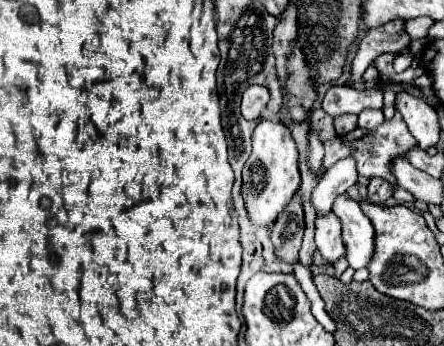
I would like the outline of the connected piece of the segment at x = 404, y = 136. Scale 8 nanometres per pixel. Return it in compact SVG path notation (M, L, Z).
M396 111L390 121L384 121L378 127L378 131L364 133L362 129L354 129L354 131L350 131L346 135L338 135L338 137L334 137L330 141L324 141L324 149L326 149L324 169L330 169L342 157L354 157L360 175L364 175L364 177L382 177L388 183L392 183L392 187L396 187L396 179L394 179L394 175L390 175L390 161L396 159L396 157L406 157L406 153L410 149L414 149L414 145L418 145L418 141L410 135L402 115Z

